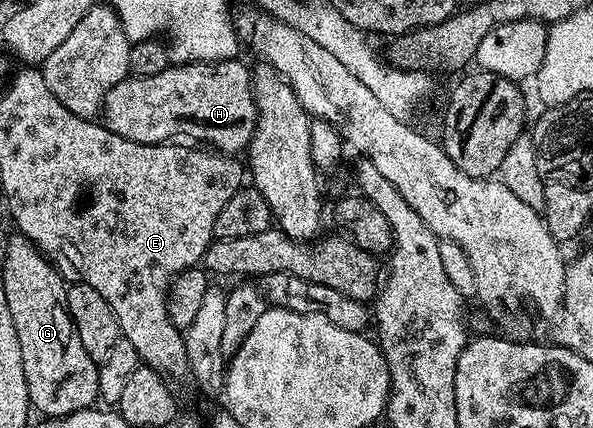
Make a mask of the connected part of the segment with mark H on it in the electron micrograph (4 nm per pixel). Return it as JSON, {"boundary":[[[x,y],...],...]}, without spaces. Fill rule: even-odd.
{"boundary":[[[240,61],[174,64],[151,76],[127,75],[108,90],[101,119],[112,134],[120,134],[128,142],[164,144],[185,138],[220,152],[238,154],[249,145],[258,121],[252,72]]]}

